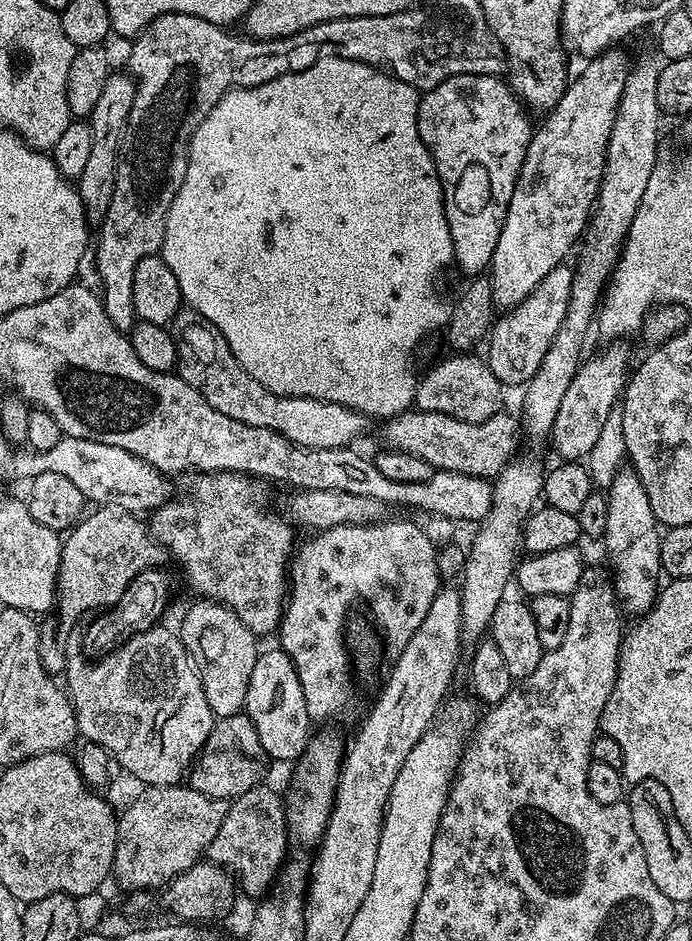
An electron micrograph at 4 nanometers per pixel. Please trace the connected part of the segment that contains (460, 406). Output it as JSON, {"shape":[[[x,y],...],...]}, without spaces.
{"shape":[[[452,354],[449,360],[436,364],[416,386],[415,407],[422,412],[441,412],[462,422],[486,422],[501,411],[500,391],[502,385],[494,378],[483,359],[476,354]]]}

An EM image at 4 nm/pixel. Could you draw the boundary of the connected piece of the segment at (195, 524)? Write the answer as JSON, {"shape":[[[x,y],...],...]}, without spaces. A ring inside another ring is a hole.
{"shape":[[[198,472],[185,480],[184,496],[169,499],[151,513],[154,539],[176,555],[197,597],[226,605],[252,632],[275,633],[284,615],[286,573],[294,555],[293,529],[260,505],[264,492],[255,476]]]}

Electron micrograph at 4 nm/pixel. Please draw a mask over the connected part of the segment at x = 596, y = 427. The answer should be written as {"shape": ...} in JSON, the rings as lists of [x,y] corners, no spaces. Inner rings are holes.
{"shape":[[[623,343],[609,344],[612,344],[609,348],[602,349],[597,356],[589,355],[581,363],[562,402],[558,402],[558,418],[554,418],[550,443],[556,447],[561,461],[580,462],[588,457],[590,450],[594,450],[594,442],[598,442],[598,434],[602,434],[602,426],[606,426],[606,418],[610,418],[610,410],[621,399],[630,372],[628,352],[620,345]]]}

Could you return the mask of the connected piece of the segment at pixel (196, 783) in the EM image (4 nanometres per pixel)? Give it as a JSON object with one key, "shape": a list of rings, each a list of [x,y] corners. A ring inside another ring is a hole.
{"shape":[[[247,713],[219,717],[213,723],[210,736],[203,744],[195,764],[189,769],[188,784],[199,793],[228,802],[257,787],[266,766],[267,756]]]}

